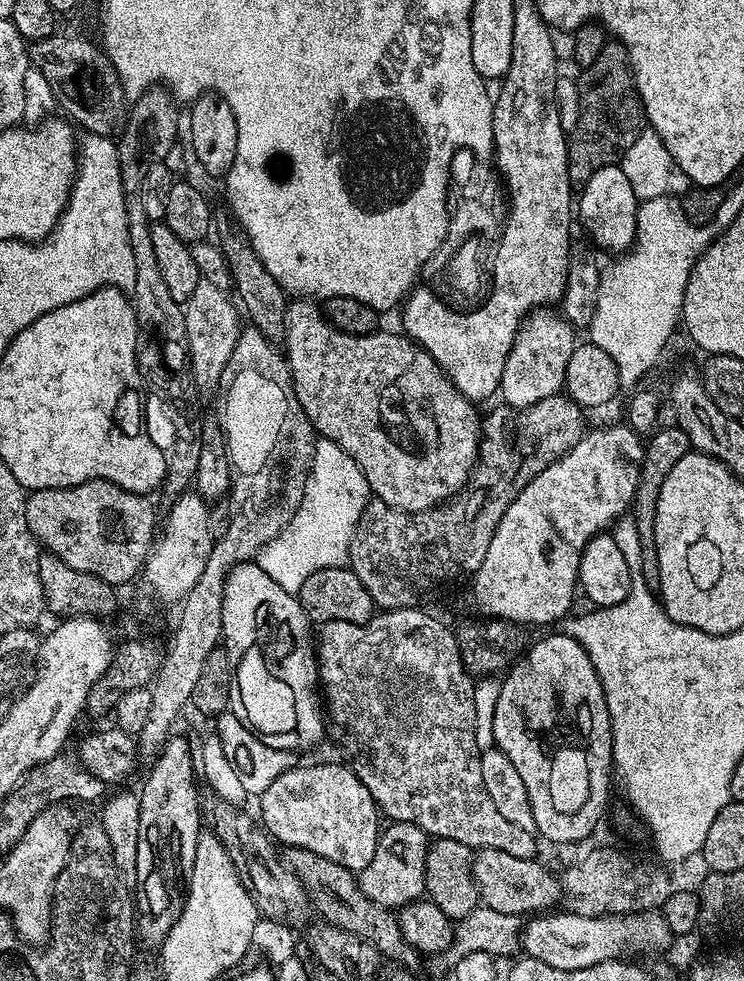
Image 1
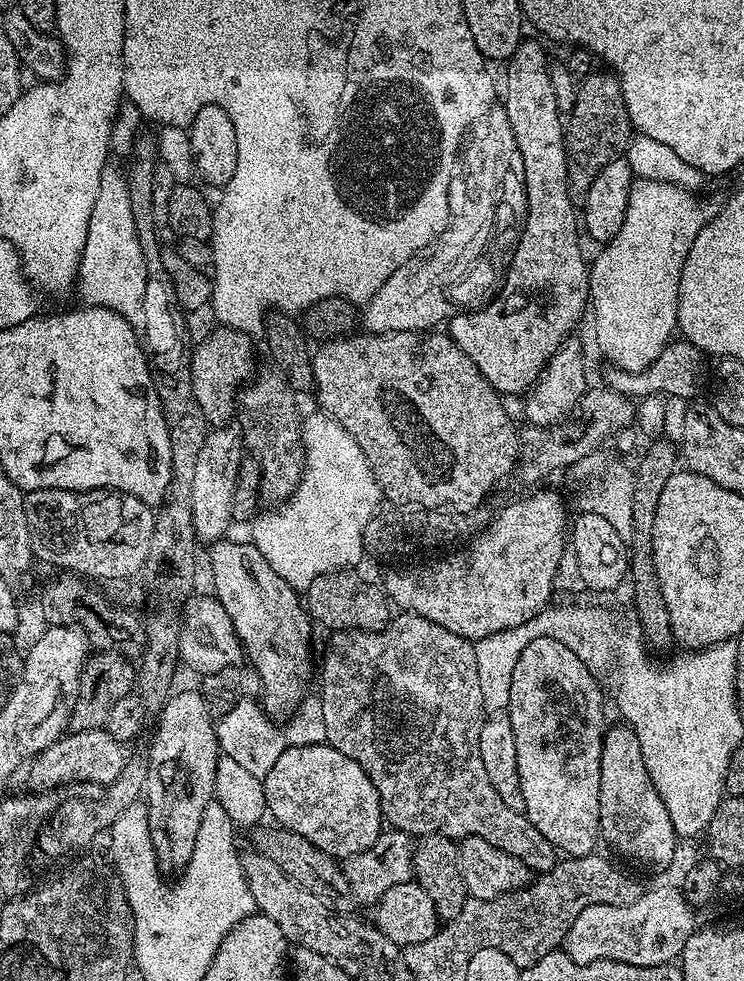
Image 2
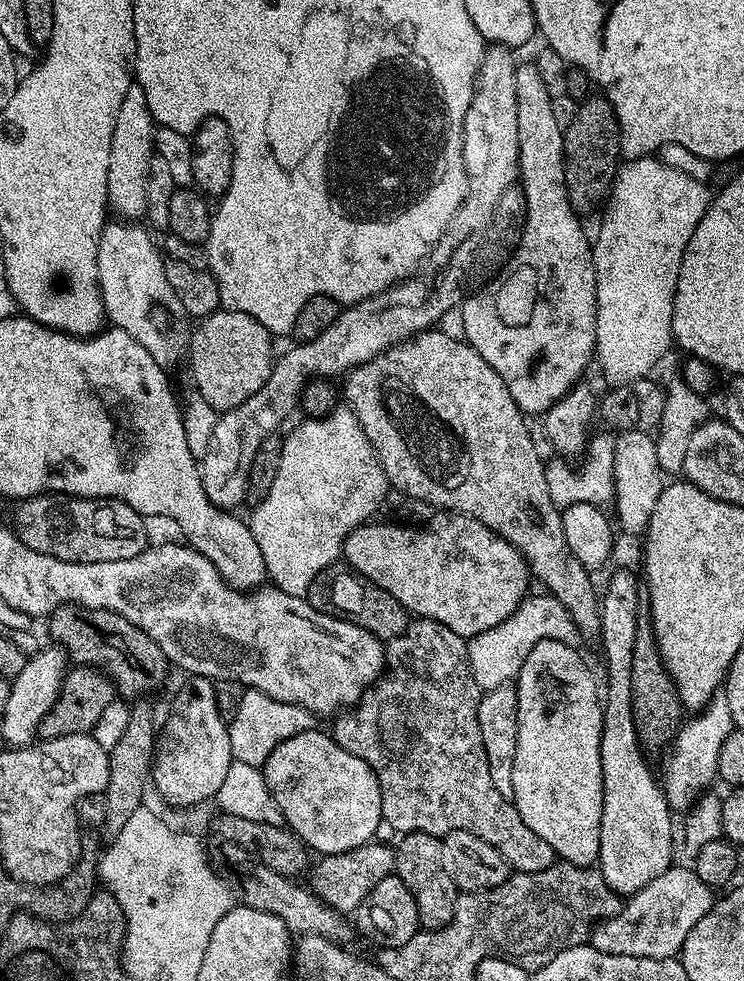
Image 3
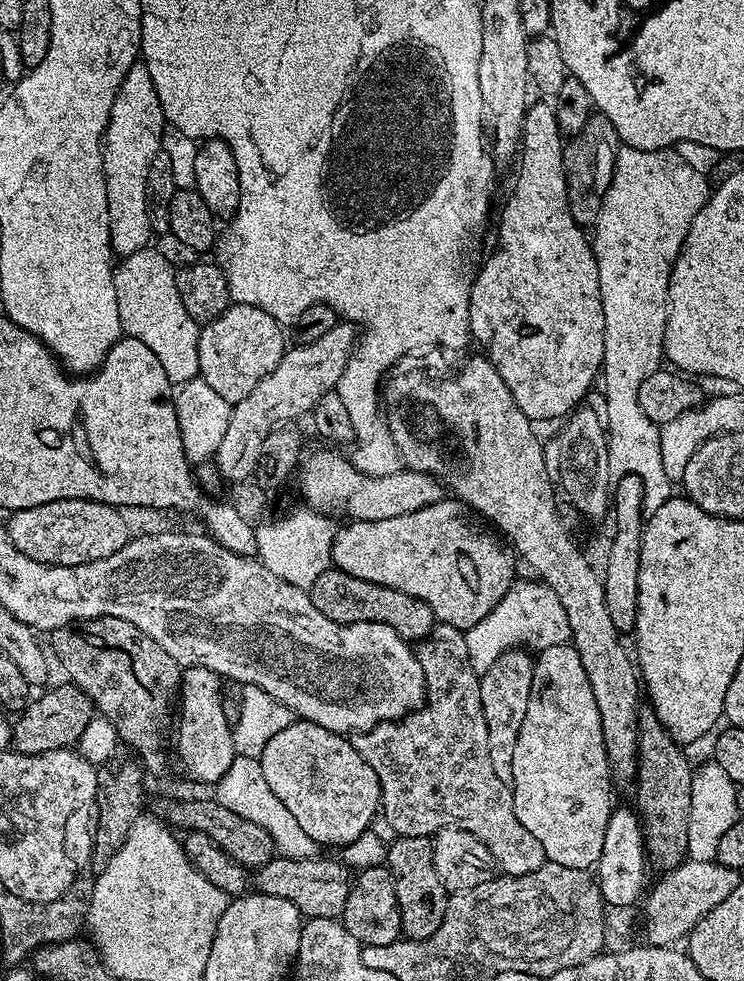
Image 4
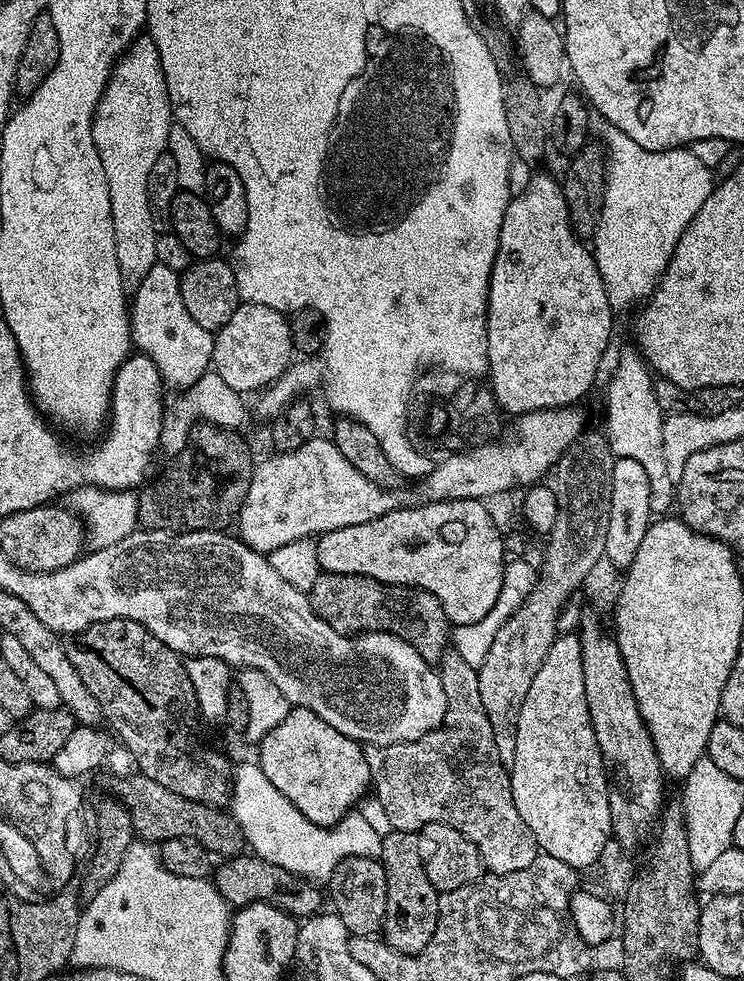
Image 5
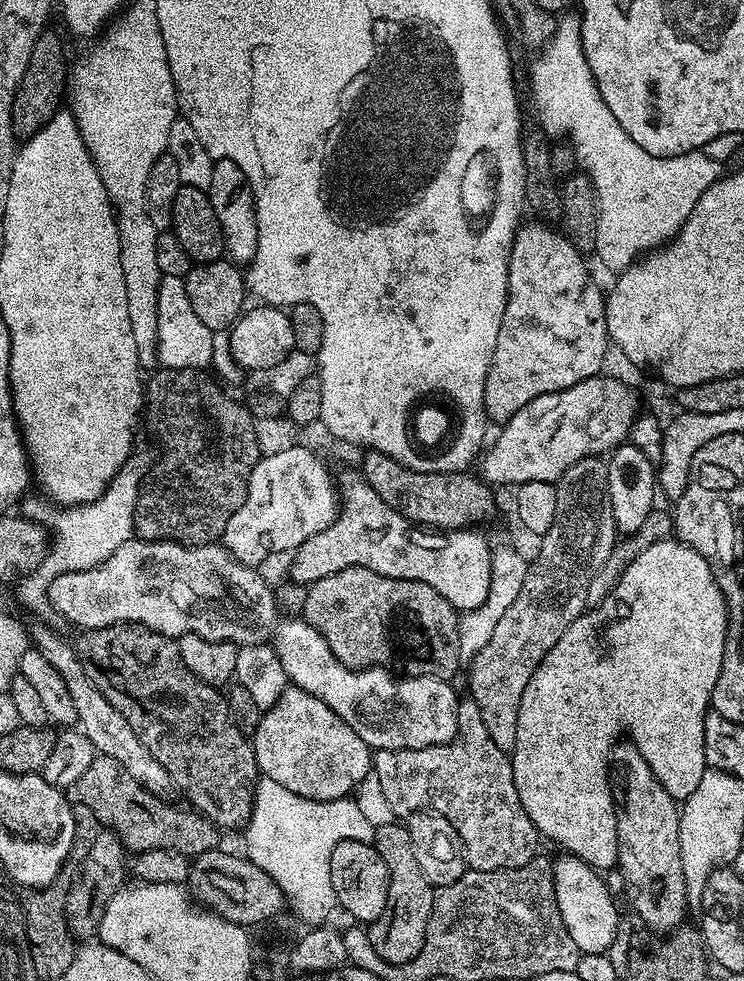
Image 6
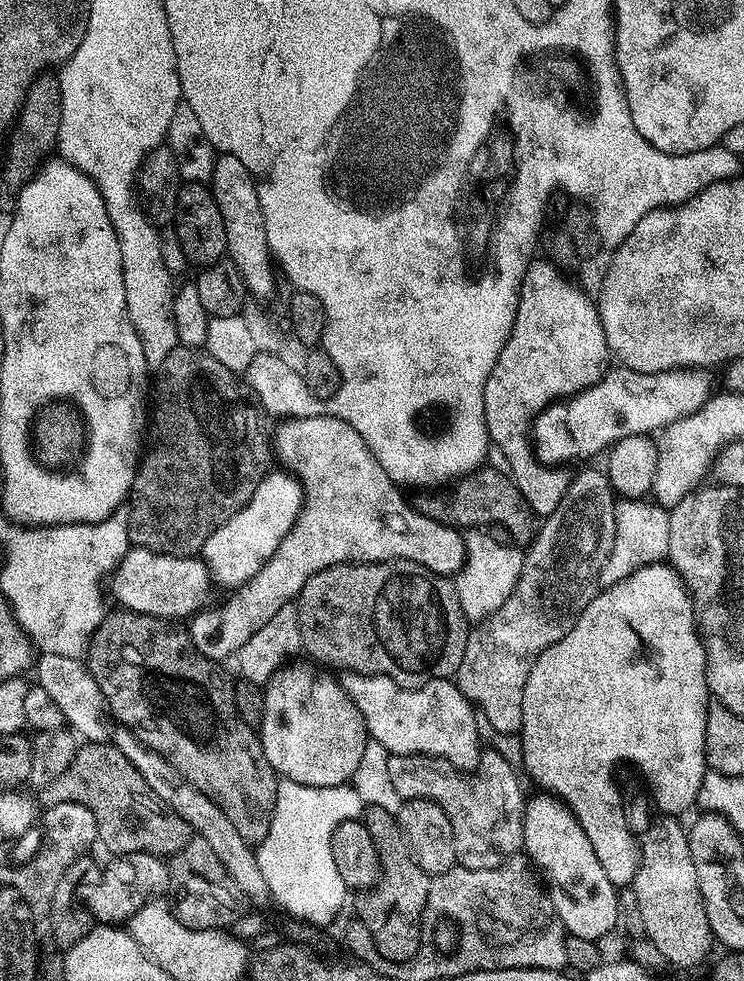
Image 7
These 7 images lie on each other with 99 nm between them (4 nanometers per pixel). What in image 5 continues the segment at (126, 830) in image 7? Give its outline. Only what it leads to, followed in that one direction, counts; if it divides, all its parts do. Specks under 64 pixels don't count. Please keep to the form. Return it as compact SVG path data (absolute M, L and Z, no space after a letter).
M139 774L124 776L117 782L114 796L126 806L136 835L141 841L193 840L216 858L231 858L245 851L244 835L231 811L202 802L190 802L190 798L174 794L174 790L158 786L154 778L146 778Z

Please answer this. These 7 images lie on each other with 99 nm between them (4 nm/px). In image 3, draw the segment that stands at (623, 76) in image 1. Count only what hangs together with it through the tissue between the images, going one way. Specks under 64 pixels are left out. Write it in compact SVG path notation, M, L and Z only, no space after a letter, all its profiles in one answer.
M589 95L578 106L580 109L564 128L564 185L570 206L576 213L585 214L599 209L610 195L618 171L620 127L616 125L616 115L607 96Z

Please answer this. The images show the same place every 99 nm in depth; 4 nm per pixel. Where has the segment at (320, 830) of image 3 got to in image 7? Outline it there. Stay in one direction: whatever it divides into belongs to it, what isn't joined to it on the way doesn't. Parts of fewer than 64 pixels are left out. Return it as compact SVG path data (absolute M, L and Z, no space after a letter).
M289 663L280 667L264 688L266 710L258 729L260 745L277 777L293 780L302 786L338 786L351 781L370 739L358 706L344 693L339 679L327 676L315 663Z

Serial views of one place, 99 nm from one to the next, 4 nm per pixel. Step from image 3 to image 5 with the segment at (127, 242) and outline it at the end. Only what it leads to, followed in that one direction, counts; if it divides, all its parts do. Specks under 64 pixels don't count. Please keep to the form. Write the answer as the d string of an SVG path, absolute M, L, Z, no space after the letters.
M156 263L150 274L142 278L130 296L130 319L133 345L158 366L158 374L169 389L188 389L213 367L213 333L190 318L182 302L180 273L170 270L170 266Z

